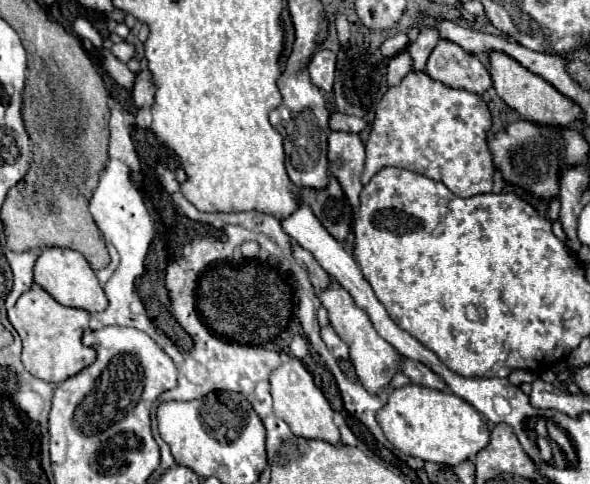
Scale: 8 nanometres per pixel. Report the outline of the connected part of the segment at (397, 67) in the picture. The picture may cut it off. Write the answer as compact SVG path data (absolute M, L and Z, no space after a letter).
M407 50L399 52L389 60L387 66L387 82L389 86L395 86L399 80L403 80L411 72L411 54Z

